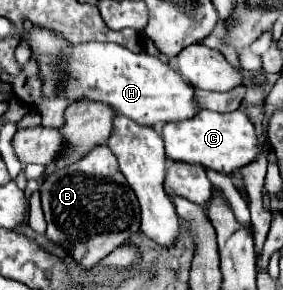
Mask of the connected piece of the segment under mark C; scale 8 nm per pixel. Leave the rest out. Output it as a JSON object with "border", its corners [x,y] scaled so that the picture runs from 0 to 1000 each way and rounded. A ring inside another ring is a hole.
{"border":[[[710,376],[682,410],[576,431],[576,486],[583,486],[590,548],[696,562],[795,603],[845,590],[852,576],[908,555],[908,541],[936,514],[936,500],[908,479],[887,410],[859,383],[767,390],[767,383]]]}

